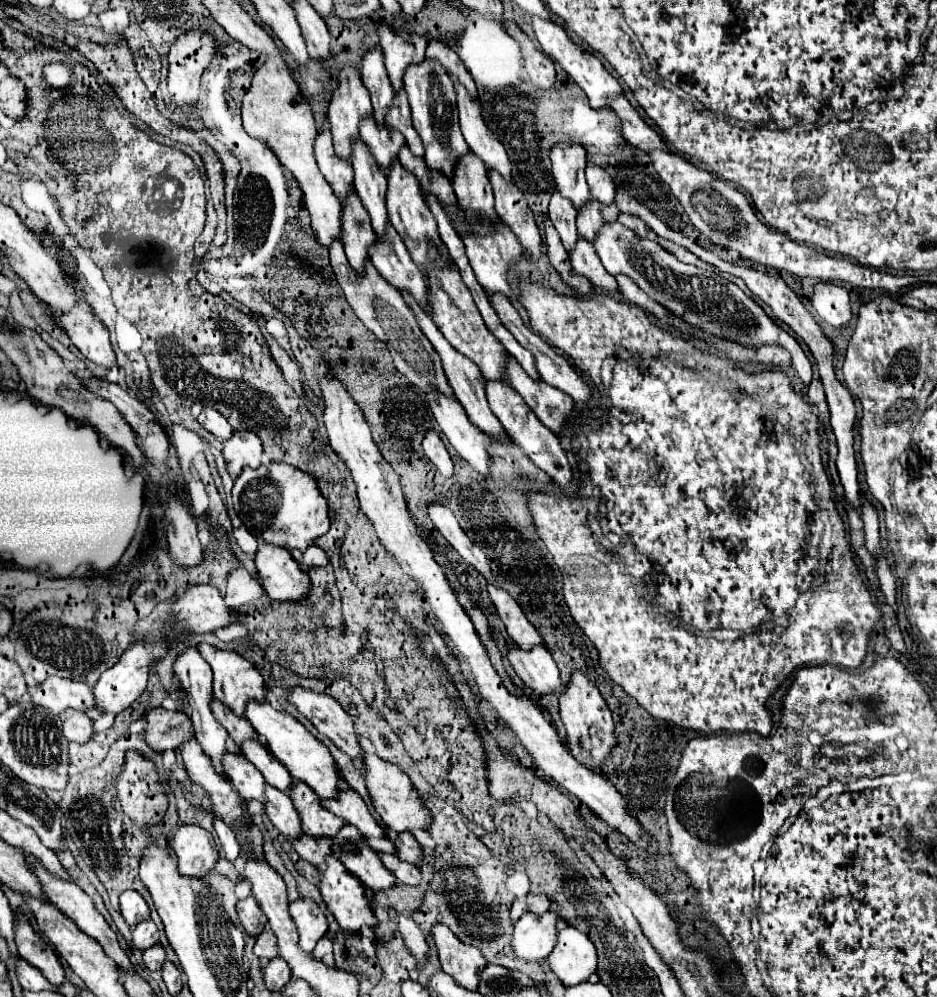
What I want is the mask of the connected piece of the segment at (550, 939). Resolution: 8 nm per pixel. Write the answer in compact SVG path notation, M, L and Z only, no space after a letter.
M549 911L545 915L533 915L533 913L521 915L521 919L515 923L511 939L513 955L527 963L545 961L557 943L555 923L557 915Z

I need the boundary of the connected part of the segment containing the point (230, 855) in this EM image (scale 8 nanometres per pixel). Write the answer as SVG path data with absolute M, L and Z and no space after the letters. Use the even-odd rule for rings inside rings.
M215 819L213 821L215 825L215 831L217 831L217 837L221 841L221 847L225 851L225 859L229 863L235 863L235 859L239 857L239 843L233 835L233 831L229 831L229 827L225 827L225 823L221 823L221 819Z

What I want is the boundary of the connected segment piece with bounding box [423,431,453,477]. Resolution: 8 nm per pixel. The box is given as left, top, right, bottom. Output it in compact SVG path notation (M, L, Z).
M429 431L429 435L425 435L423 449L425 449L427 459L437 467L437 471L443 477L453 477L453 461L451 461L449 451L445 449L443 441L439 439L439 435L435 431Z

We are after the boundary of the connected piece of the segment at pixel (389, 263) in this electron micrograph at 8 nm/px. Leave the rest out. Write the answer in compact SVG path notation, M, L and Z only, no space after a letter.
M389 227L389 239L385 239L385 243L377 239L371 263L389 285L393 285L399 291L407 291L415 299L415 303L423 309L423 313L431 317L431 303L425 275L421 275L421 271L413 267L409 253L401 243L401 237L397 235L397 231L393 231L393 227Z

